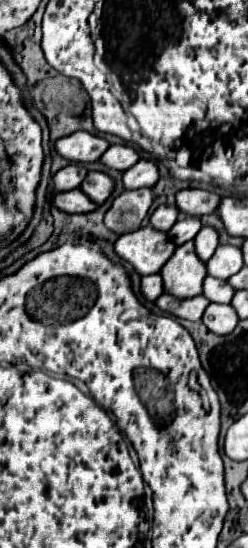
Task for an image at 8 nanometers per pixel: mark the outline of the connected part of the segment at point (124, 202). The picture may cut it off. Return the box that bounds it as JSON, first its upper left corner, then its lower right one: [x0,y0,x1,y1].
[103,189,153,235]

